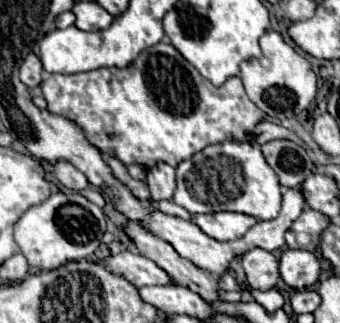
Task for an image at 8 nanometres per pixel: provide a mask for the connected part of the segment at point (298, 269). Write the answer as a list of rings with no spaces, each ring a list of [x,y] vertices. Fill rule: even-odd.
[[[285,249],[279,259],[279,275],[293,289],[311,287],[319,279],[319,259],[311,251]]]

